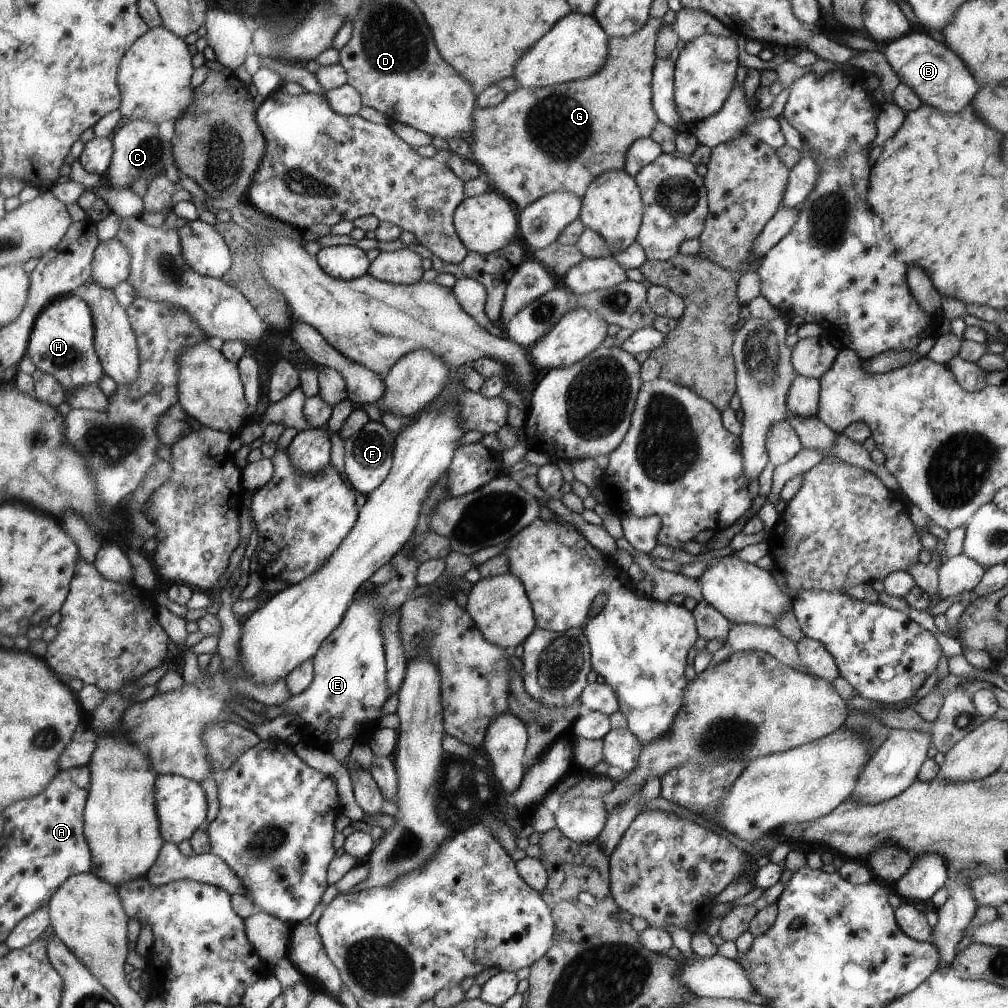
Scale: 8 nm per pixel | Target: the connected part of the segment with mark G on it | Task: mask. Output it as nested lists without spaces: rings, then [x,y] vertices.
[[[651,16],[649,22],[646,23],[640,31],[634,32],[632,36],[628,36],[628,38],[609,37],[609,60],[605,64],[605,67],[602,68],[600,72],[597,72],[596,75],[544,88],[520,87],[514,92],[507,93],[506,98],[494,107],[474,108],[474,114],[472,114],[474,117],[473,142],[470,144],[474,161],[458,155],[451,149],[436,150],[436,156],[434,158],[437,161],[448,164],[450,168],[453,169],[453,172],[461,177],[464,182],[474,180],[474,178],[480,176],[480,173],[483,172],[492,188],[502,192],[504,196],[509,197],[509,199],[513,200],[514,204],[518,204],[518,208],[522,208],[522,210],[530,206],[530,204],[536,203],[542,196],[549,195],[551,192],[572,192],[572,194],[576,194],[576,198],[582,200],[589,188],[589,184],[592,183],[597,176],[609,170],[625,170],[629,148],[633,146],[636,140],[648,138],[650,134],[652,134],[656,122],[660,120],[653,106],[653,68],[656,66],[657,36],[661,32],[662,26],[666,26],[663,19],[657,19]]]

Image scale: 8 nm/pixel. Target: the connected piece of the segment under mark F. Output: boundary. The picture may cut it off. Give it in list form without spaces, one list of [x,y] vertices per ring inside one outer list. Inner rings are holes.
[[[367,422],[364,428],[345,439],[344,472],[347,480],[360,494],[370,494],[388,478],[393,466],[393,452],[394,432],[378,422]]]

